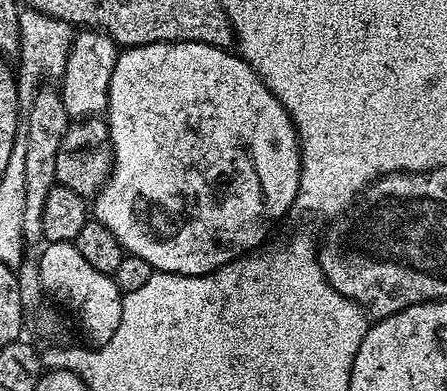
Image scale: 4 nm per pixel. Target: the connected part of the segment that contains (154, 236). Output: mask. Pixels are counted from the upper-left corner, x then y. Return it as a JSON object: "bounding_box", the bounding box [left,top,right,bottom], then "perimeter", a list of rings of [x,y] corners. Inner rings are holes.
{"bounding_box":[94,41,300,277],"perimeter":[[[193,41],[125,48],[116,58],[114,75],[110,79],[106,120],[112,140],[112,173],[94,198],[94,217],[110,227],[114,235],[118,235],[125,251],[133,257],[146,259],[153,270],[187,277],[213,273],[236,258],[259,250],[268,232],[287,215],[288,208],[291,210],[295,206],[300,182],[300,138],[296,127],[279,99],[264,85],[262,78],[235,52]]]}

